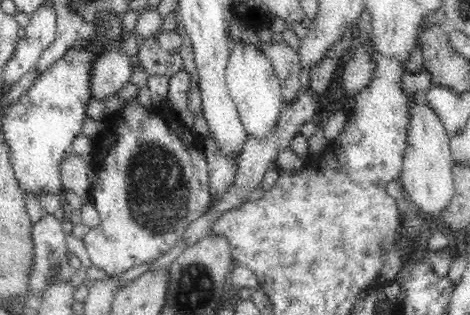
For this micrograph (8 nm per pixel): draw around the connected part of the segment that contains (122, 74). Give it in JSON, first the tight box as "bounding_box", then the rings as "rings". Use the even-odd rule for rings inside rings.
{"bounding_box":[91,49,134,100],"rings":[[[119,49],[108,50],[94,58],[91,64],[91,95],[105,100],[128,84],[134,65],[131,57]]]}

